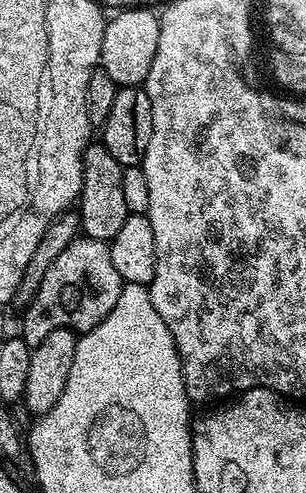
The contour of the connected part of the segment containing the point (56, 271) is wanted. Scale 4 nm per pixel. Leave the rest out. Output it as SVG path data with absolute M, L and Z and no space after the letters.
M86 235L76 237L61 255L57 255L57 259L53 259L49 271L45 271L45 279L41 279L31 302L22 310L24 343L32 347L39 345L49 331L58 329L74 329L80 334L89 332L109 315L109 311L113 311L113 307L117 307L124 284L121 275L117 275L117 267L113 267L108 242Z

